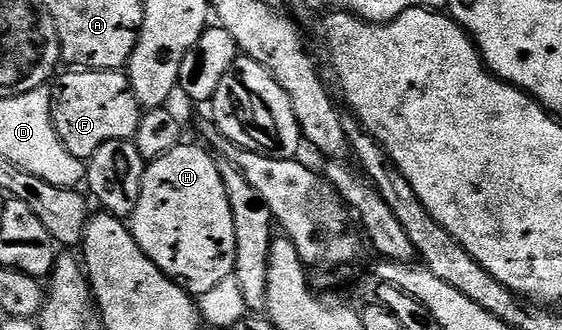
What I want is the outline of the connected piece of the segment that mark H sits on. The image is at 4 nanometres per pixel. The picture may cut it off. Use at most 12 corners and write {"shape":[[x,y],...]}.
{"shape":[[182,144],[145,165],[138,248],[189,294],[234,274],[217,159]]}

